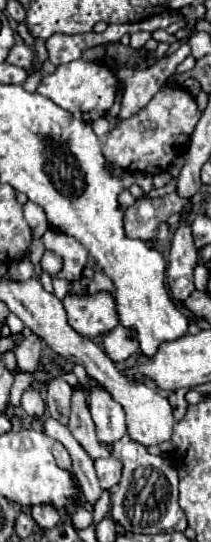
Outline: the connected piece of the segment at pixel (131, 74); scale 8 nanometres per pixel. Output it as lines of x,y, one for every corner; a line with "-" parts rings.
185,43
175,53
165,55
159,63
147,69
119,65
117,77
125,81
125,93
121,99
121,111
117,119
127,119
135,115
135,111
141,111
153,99
153,95
161,89
167,77
175,71
175,67
189,55
191,55
191,47

